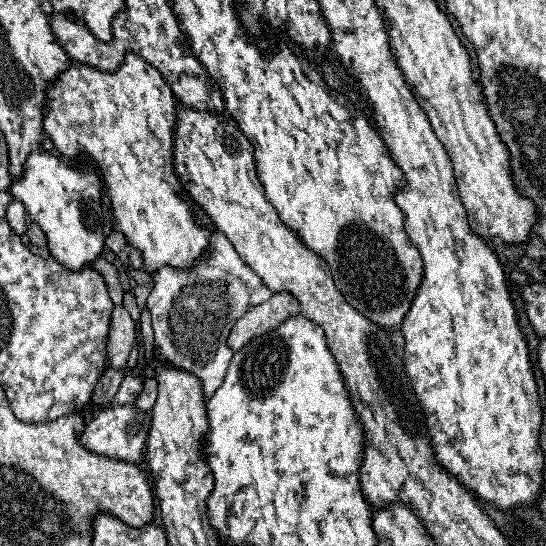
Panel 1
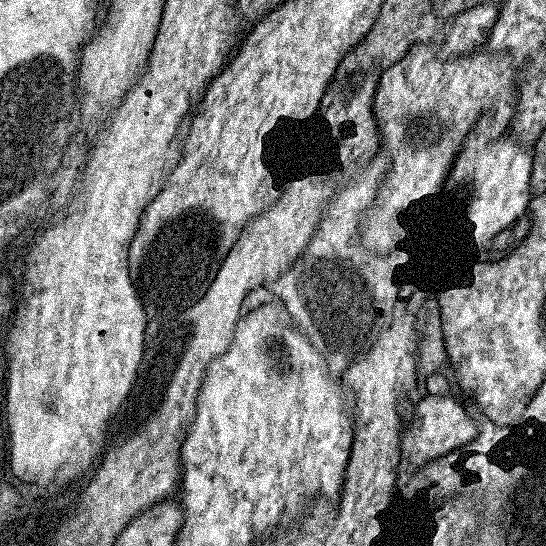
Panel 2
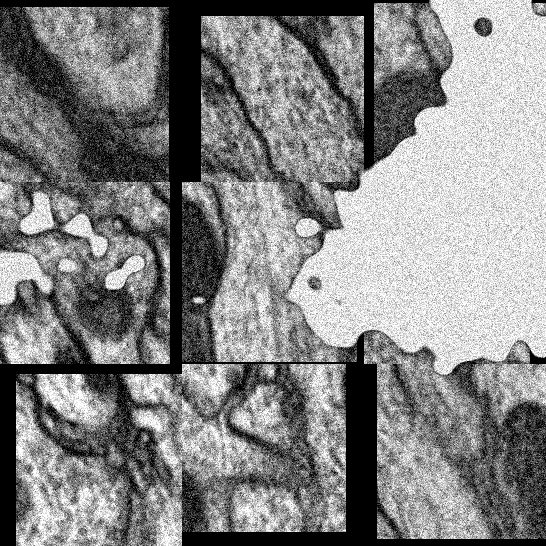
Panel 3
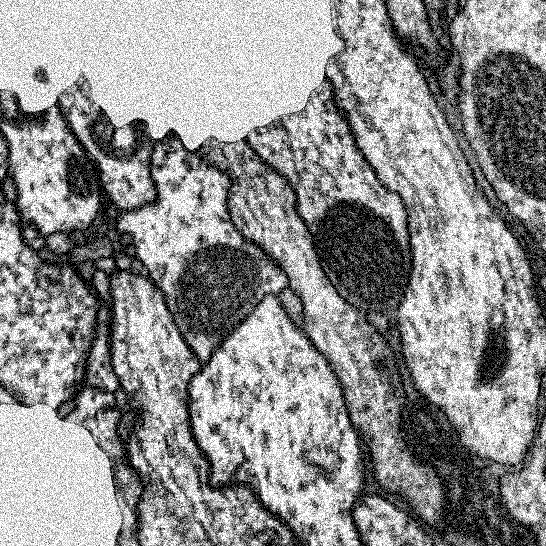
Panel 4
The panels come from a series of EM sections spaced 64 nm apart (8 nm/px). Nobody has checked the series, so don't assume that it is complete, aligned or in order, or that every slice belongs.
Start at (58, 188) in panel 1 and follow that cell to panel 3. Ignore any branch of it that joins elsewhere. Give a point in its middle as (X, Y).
(74, 379)

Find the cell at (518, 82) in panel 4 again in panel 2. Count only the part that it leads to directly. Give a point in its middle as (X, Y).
(2, 135)

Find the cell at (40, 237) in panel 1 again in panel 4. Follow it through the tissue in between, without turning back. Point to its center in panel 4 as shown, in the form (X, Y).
(60, 243)

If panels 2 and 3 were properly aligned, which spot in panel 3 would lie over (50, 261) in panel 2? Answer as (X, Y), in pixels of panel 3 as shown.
(300, 254)

